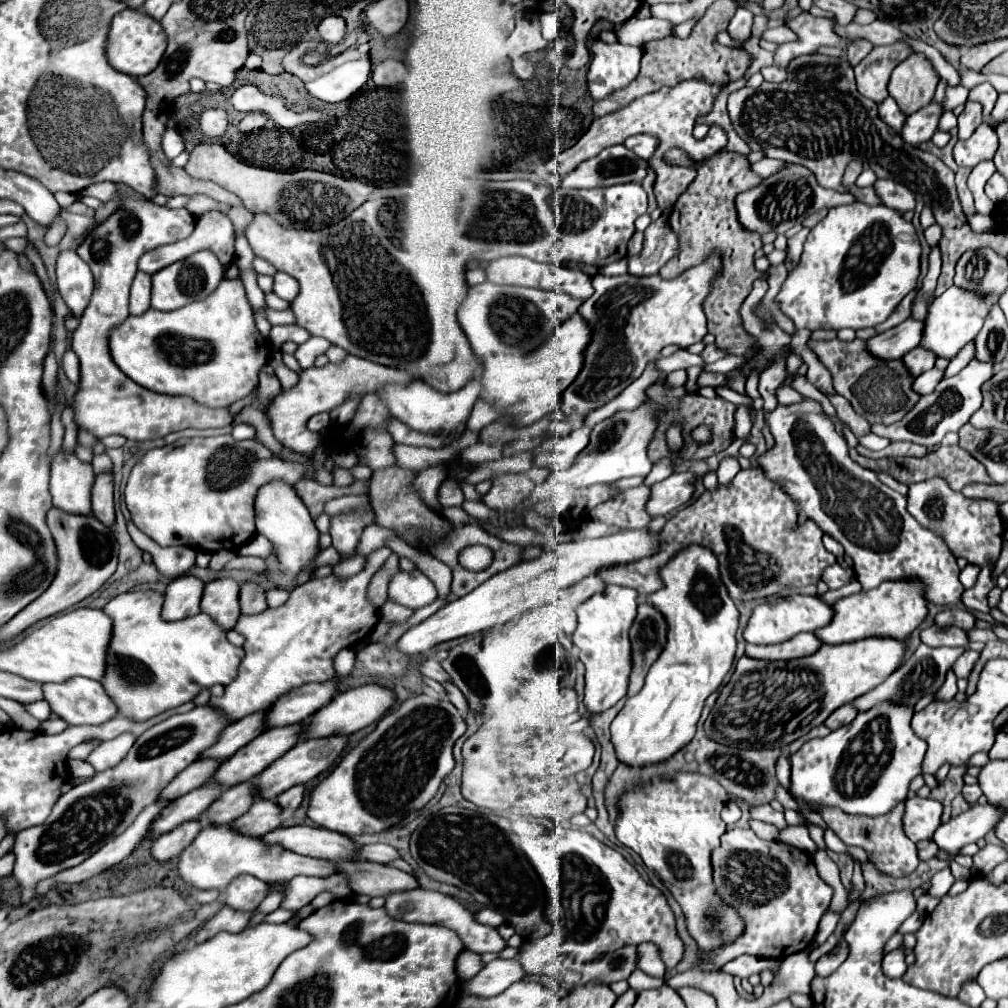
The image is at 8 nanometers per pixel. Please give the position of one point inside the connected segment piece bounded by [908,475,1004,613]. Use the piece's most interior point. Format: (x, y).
(971, 528)

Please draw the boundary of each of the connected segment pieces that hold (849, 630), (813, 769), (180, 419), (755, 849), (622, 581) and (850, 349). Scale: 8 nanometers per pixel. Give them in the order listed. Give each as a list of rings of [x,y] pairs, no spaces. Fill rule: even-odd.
[[[886,581],[870,593],[856,593],[842,597],[832,605],[834,617],[826,627],[814,631],[814,635],[828,645],[850,643],[868,637],[894,637],[906,639],[926,617],[928,603],[924,601],[922,585],[916,581]]]
[[[880,701],[868,711],[860,711],[856,719],[822,739],[806,741],[792,755],[792,787],[790,793],[794,797],[802,797],[814,811],[820,805],[840,807],[846,813],[854,815],[882,815],[888,813],[896,803],[906,799],[910,781],[920,775],[920,765],[926,753],[926,743],[912,733],[910,719],[914,715],[914,707],[906,703]]]
[[[124,199],[124,207],[100,223],[86,241],[78,247],[78,255],[90,265],[96,277],[96,289],[90,305],[86,307],[80,325],[72,333],[72,349],[80,359],[80,383],[72,401],[74,423],[78,429],[92,433],[96,439],[108,435],[122,435],[130,441],[148,441],[166,437],[172,431],[188,427],[208,429],[224,427],[232,423],[228,409],[206,409],[190,401],[190,397],[170,397],[144,389],[126,377],[118,365],[114,365],[108,345],[108,335],[120,321],[128,317],[128,293],[136,275],[136,263],[146,253],[160,245],[186,239],[194,231],[196,217],[188,209],[166,209],[150,201]]]
[[[730,829],[722,835],[720,847],[712,851],[712,881],[722,901],[736,909],[744,921],[744,933],[738,939],[706,951],[704,959],[716,965],[724,965],[742,953],[784,959],[788,949],[790,953],[806,949],[832,899],[832,887],[820,879],[806,851],[782,841],[760,839],[752,829]]]
[[[760,465],[742,469],[728,485],[718,483],[716,491],[704,491],[694,503],[670,517],[658,535],[662,547],[658,547],[654,555],[632,563],[610,565],[600,569],[598,577],[604,583],[636,589],[640,595],[654,593],[662,587],[658,569],[678,549],[698,543],[716,553],[722,581],[734,601],[768,597],[784,587],[816,585],[822,579],[824,569],[836,563],[836,557],[824,549],[824,533],[812,519],[806,519],[804,525],[796,523],[798,509],[796,501],[782,491],[776,481],[770,481]]]
[[[838,337],[830,341],[808,341],[808,347],[818,355],[820,363],[832,373],[834,389],[838,395],[844,395],[856,413],[864,415],[872,425],[874,423],[894,423],[904,417],[912,405],[920,399],[918,393],[910,389],[914,377],[906,371],[904,363],[898,361],[880,361],[866,351],[864,341],[840,341]]]

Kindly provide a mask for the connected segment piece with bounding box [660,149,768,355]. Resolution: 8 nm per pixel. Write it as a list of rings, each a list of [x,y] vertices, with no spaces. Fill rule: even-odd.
[[[670,149],[664,155],[664,161],[670,165],[694,165],[696,179],[694,183],[680,195],[670,215],[670,227],[678,235],[678,255],[672,257],[662,269],[660,275],[664,279],[676,279],[686,269],[704,263],[710,253],[720,255],[720,273],[716,273],[712,281],[712,291],[704,299],[704,313],[708,319],[708,331],[716,337],[716,347],[728,355],[746,355],[754,345],[756,339],[742,327],[740,319],[740,305],[752,291],[752,283],[756,279],[768,279],[768,271],[756,271],[754,267],[754,253],[762,247],[760,235],[748,231],[738,221],[736,213],[736,195],[752,189],[754,185],[762,183],[762,177],[750,173],[750,161],[746,155],[738,155],[734,151],[718,151],[704,161],[690,161],[688,153],[682,149]]]

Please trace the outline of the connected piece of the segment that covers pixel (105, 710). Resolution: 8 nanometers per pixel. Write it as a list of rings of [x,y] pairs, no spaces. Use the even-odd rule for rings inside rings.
[[[74,677],[66,683],[46,683],[44,685],[44,699],[50,703],[52,713],[62,717],[68,725],[102,725],[110,721],[116,713],[118,707],[98,681],[90,681],[86,677]]]

